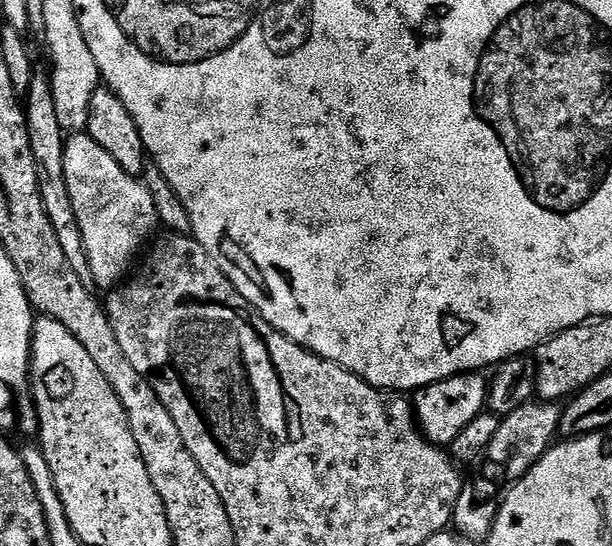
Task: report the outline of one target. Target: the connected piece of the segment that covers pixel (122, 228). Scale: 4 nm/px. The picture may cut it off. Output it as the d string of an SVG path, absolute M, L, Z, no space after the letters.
M87 133L67 136L64 164L66 189L70 189L78 229L82 229L92 283L100 286L104 293L111 292L129 274L132 255L139 253L140 246L158 227L154 197L137 176L127 175L122 165L118 165L118 161L114 161L114 157L110 157L110 153L106 153L106 149L102 149L102 145L94 142Z

